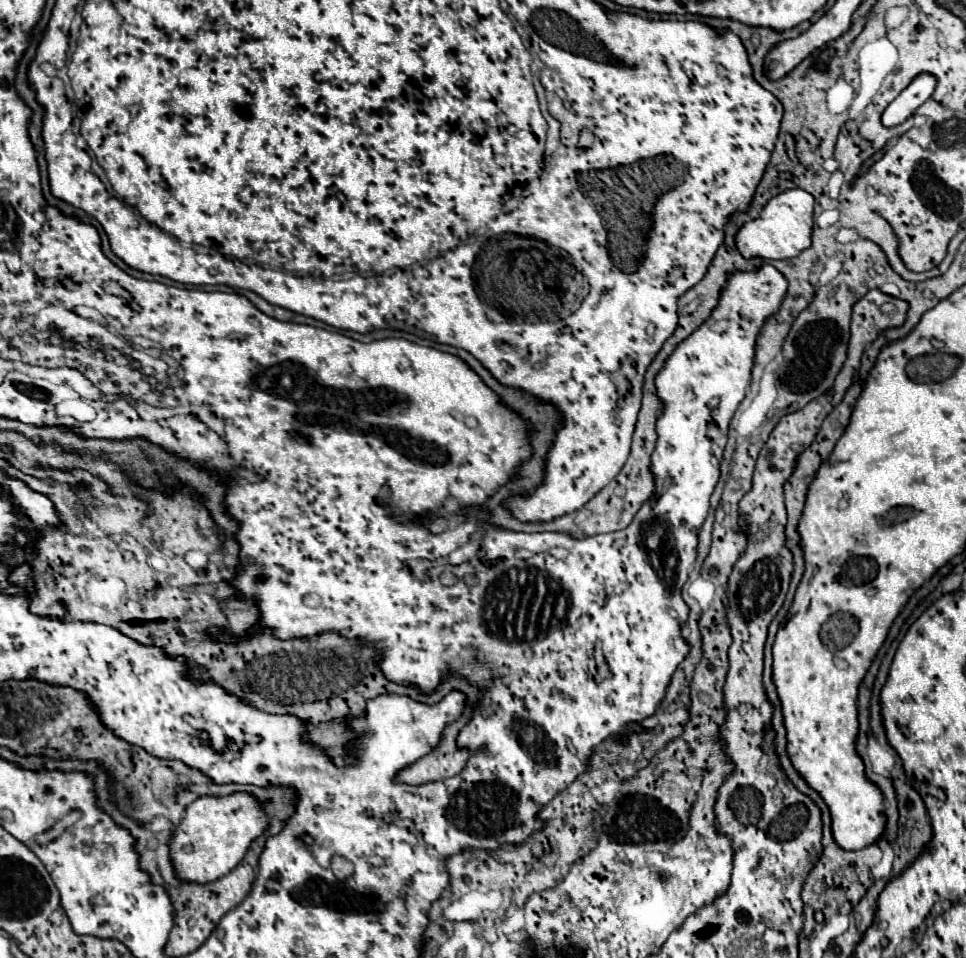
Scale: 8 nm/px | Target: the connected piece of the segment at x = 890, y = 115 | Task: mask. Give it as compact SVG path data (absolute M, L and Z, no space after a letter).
M920 74L906 90L902 90L892 102L890 106L884 110L882 114L882 126L890 128L890 126L898 126L902 124L908 116L914 114L914 110L918 106L922 106L930 96L932 90L936 88L936 78L932 78L930 74Z

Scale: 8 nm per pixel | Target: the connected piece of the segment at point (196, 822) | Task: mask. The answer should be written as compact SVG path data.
M246 792L230 794L224 798L202 796L194 800L186 806L186 812L180 824L174 828L168 844L176 878L196 884L208 884L216 878L222 878L232 870L232 866L236 866L236 862L240 862L240 858L244 858L250 842L266 828L268 818L262 806Z

